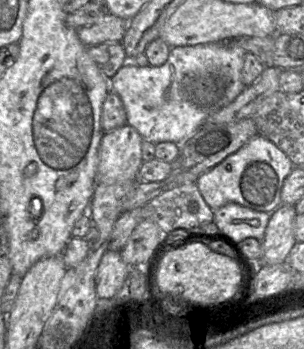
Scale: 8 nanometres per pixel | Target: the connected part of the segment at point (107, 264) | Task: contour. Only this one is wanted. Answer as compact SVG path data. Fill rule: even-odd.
M106 251L96 271L98 299L113 298L122 289L129 268L122 260L120 252Z

